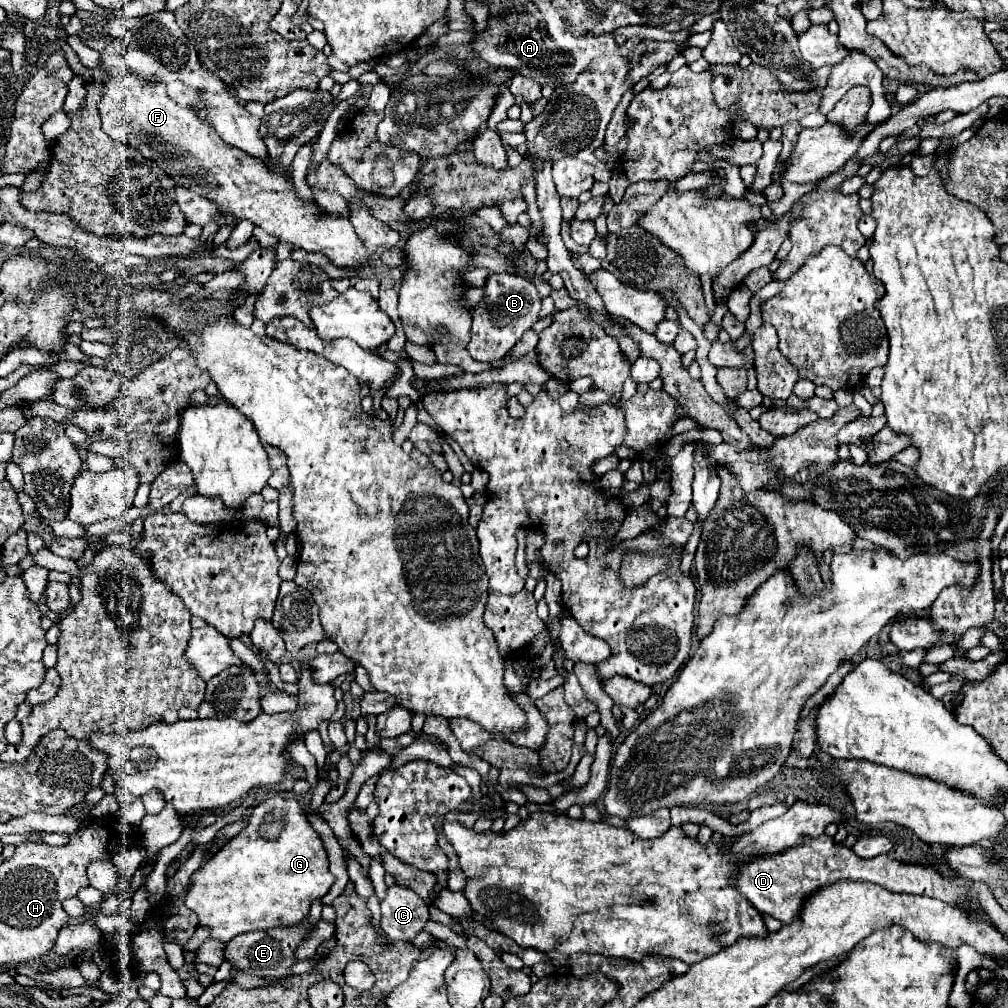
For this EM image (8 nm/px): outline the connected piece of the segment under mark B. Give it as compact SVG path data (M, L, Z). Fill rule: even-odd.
M488 274L482 302L472 308L472 328L466 344L468 354L478 362L502 360L516 346L522 334L530 330L534 322L538 322L540 302L542 300L532 282L512 274Z

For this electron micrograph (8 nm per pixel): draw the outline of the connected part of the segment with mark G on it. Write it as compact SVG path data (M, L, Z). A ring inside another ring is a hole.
M274 796L252 808L248 826L220 852L216 852L198 872L194 872L186 906L198 914L200 926L210 928L212 938L230 942L234 936L254 930L298 926L308 916L312 902L320 900L334 882L336 878L328 870L328 854L322 838L302 814L300 804L296 800Z

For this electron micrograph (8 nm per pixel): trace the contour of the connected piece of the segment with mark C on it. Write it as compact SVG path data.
M402 886L388 888L382 908L382 930L394 942L410 942L430 920L428 904L412 890Z

